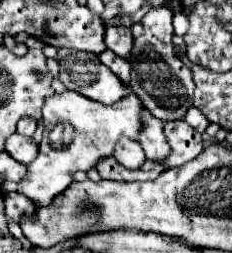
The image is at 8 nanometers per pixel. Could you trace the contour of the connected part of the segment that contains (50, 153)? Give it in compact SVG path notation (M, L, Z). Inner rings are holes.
M77 91L53 93L43 105L43 141L39 143L37 159L27 167L27 175L17 183L17 193L23 193L35 207L49 205L51 199L63 193L73 181L75 171L87 171L99 159L113 153L119 137L137 139L141 131L141 101L133 91L113 105L93 103Z

